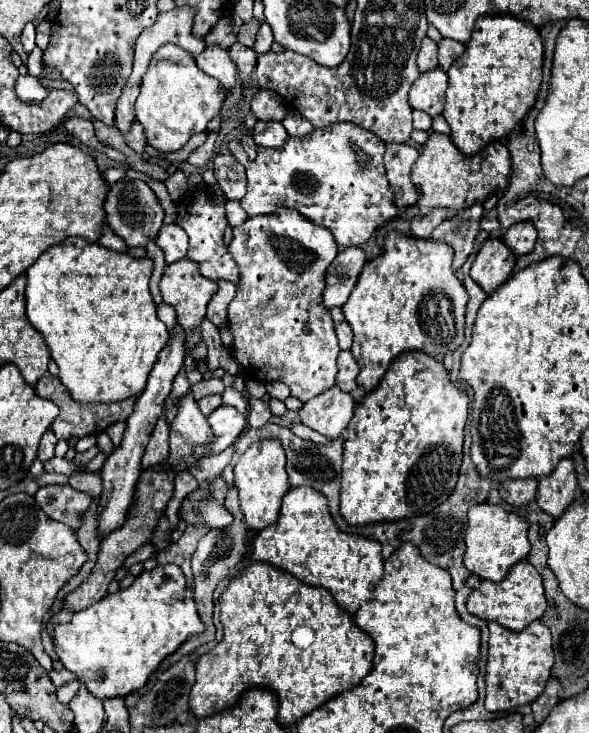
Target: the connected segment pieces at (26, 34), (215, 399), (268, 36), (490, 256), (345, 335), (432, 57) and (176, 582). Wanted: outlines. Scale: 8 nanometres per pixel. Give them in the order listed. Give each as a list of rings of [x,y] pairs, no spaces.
[[[33,22],[25,24],[23,34],[21,34],[21,44],[23,44],[23,48],[25,48],[27,54],[35,48],[35,26],[33,26]]]
[[[219,394],[205,396],[205,398],[201,398],[197,404],[199,404],[201,412],[207,416],[207,414],[211,414],[215,408],[219,408],[219,406],[221,406],[221,396],[219,396]]]
[[[263,22],[261,28],[259,28],[257,42],[255,42],[253,50],[255,50],[257,54],[263,54],[263,52],[267,52],[267,50],[271,48],[271,44],[273,44],[273,30],[271,30],[271,26],[269,26],[267,22]]]
[[[489,238],[483,242],[481,250],[473,260],[471,278],[487,294],[491,294],[499,284],[503,284],[511,276],[515,262],[517,256],[501,238]]]
[[[333,308],[331,316],[333,316],[333,322],[335,322],[335,330],[337,330],[337,338],[339,338],[341,350],[349,350],[351,342],[353,342],[353,332],[351,332],[345,316],[343,316],[343,310],[341,308]]]
[[[425,36],[421,42],[421,50],[417,54],[417,66],[421,72],[437,68],[437,42],[431,40],[429,36]]]
[[[159,564],[153,570],[143,570],[129,588],[107,594],[101,602],[73,614],[71,622],[55,628],[59,660],[91,694],[113,698],[139,690],[151,672],[173,654],[187,636],[205,630],[193,598],[183,598],[185,590],[185,576],[177,564]]]

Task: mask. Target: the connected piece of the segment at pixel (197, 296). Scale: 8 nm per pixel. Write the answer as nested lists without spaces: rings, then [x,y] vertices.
[[[181,258],[181,260],[177,260],[177,262],[173,262],[165,268],[159,288],[161,288],[163,300],[167,304],[175,306],[175,310],[177,310],[177,322],[181,324],[181,328],[187,334],[187,346],[195,346],[201,340],[199,324],[205,318],[205,308],[207,308],[209,300],[217,292],[217,282],[213,282],[213,280],[205,278],[203,274],[199,274],[197,262],[191,262],[189,258]]]

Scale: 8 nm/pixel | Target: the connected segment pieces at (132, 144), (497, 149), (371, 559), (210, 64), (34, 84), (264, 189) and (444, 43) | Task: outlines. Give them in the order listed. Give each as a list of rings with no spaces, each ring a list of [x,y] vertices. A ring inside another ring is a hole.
[[[133,122],[131,128],[129,128],[129,132],[123,134],[123,138],[125,138],[125,142],[127,142],[129,148],[133,148],[139,154],[143,152],[143,148],[145,148],[145,136],[143,136],[143,130],[141,130],[139,122]]]
[[[431,132],[411,170],[411,180],[419,186],[419,210],[429,214],[435,208],[463,210],[473,202],[483,202],[495,192],[505,192],[511,176],[511,154],[503,142],[491,142],[481,152],[465,156],[447,134]]]
[[[297,486],[289,488],[289,492],[283,496],[281,516],[275,524],[263,528],[255,542],[253,542],[253,560],[265,560],[277,568],[283,568],[291,572],[295,578],[299,578],[303,584],[309,586],[323,586],[329,588],[335,602],[347,610],[349,614],[357,612],[357,608],[371,598],[371,590],[377,586],[377,580],[383,576],[383,556],[381,556],[381,544],[369,536],[359,534],[347,534],[337,528],[329,514],[327,498],[311,488],[311,486]]]
[[[211,46],[205,48],[197,58],[195,64],[199,70],[203,70],[205,74],[213,76],[219,80],[221,88],[229,94],[235,88],[235,64],[231,62],[227,50],[219,48],[219,46]]]
[[[29,74],[25,76],[19,76],[17,78],[17,84],[15,84],[15,90],[17,90],[17,98],[21,102],[27,102],[27,104],[39,104],[47,98],[49,90],[39,82],[39,78],[33,78]]]
[[[351,122],[315,128],[311,134],[301,138],[289,136],[281,148],[259,146],[255,160],[249,160],[239,140],[231,140],[229,150],[247,170],[247,194],[241,200],[241,208],[249,216],[269,214],[279,208],[297,210],[307,220],[329,228],[337,246],[347,248],[367,242],[381,224],[389,222],[397,214],[393,190],[383,166],[385,142]],[[351,142],[365,152],[365,166],[361,166],[357,152],[349,146]]]
[[[441,38],[439,40],[439,64],[441,64],[441,68],[449,70],[449,66],[461,54],[461,50],[465,50],[465,44],[451,40],[451,38]]]

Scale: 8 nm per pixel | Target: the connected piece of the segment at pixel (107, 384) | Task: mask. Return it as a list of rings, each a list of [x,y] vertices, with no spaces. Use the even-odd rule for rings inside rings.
[[[65,238],[43,252],[27,270],[27,318],[45,338],[51,358],[59,366],[59,378],[79,402],[119,402],[141,394],[147,376],[157,362],[157,354],[169,340],[165,324],[157,316],[157,306],[149,292],[153,272],[151,258],[133,258],[125,252],[109,250],[83,238]]]

